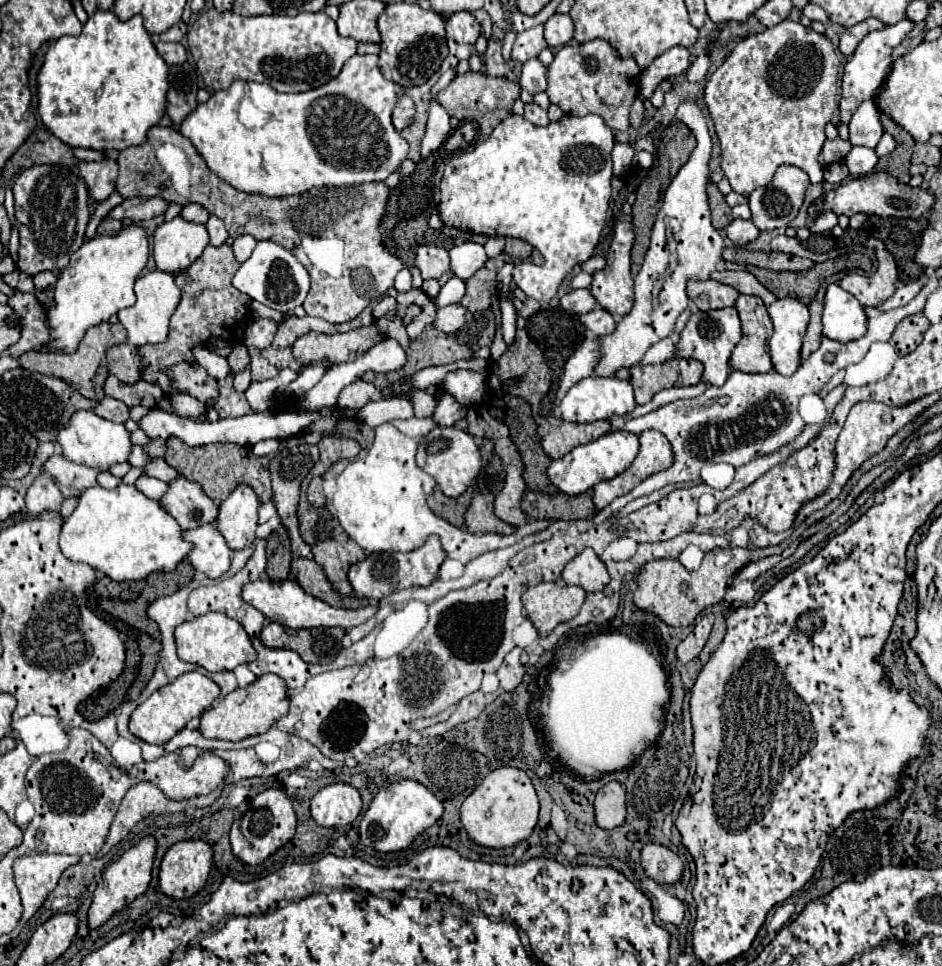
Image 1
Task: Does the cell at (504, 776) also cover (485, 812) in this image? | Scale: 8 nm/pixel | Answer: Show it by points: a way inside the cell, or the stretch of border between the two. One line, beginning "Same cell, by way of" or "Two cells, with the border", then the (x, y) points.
Same cell, by way of (484, 811)

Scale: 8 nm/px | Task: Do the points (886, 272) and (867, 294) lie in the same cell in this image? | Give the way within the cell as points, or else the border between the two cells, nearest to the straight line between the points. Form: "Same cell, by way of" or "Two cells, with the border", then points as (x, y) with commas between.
Same cell, by way of (878, 288)

